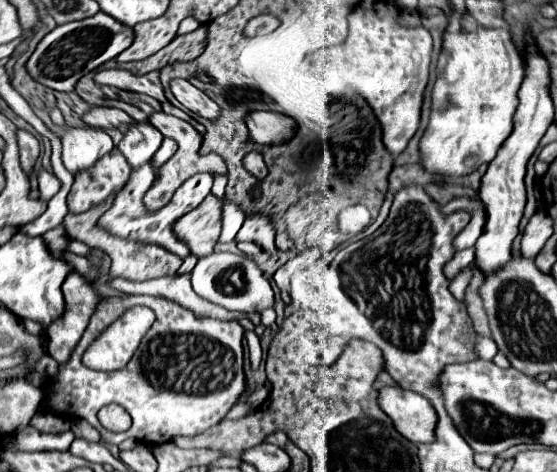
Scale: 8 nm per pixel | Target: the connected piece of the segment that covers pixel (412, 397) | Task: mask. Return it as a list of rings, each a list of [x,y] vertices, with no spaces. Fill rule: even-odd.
[[[385,386],[379,390],[379,406],[393,420],[403,438],[413,444],[435,442],[437,414],[427,398],[401,386]]]

